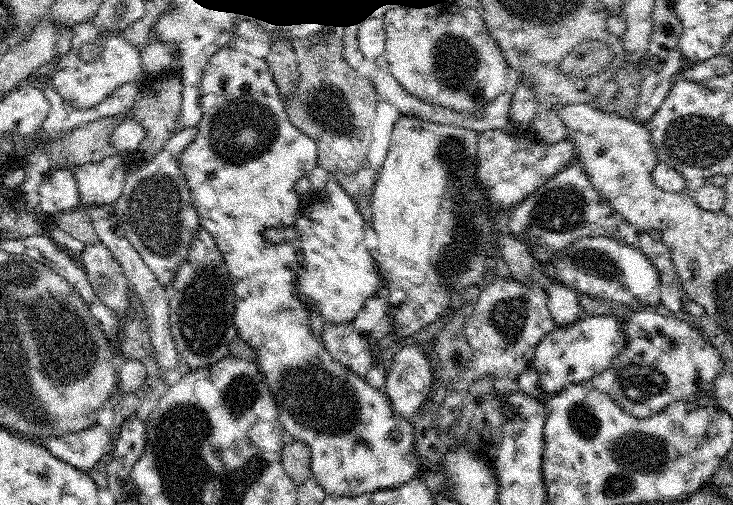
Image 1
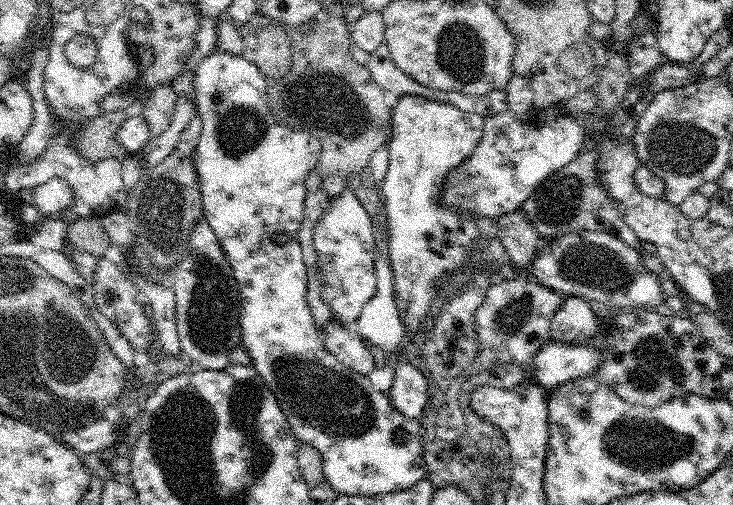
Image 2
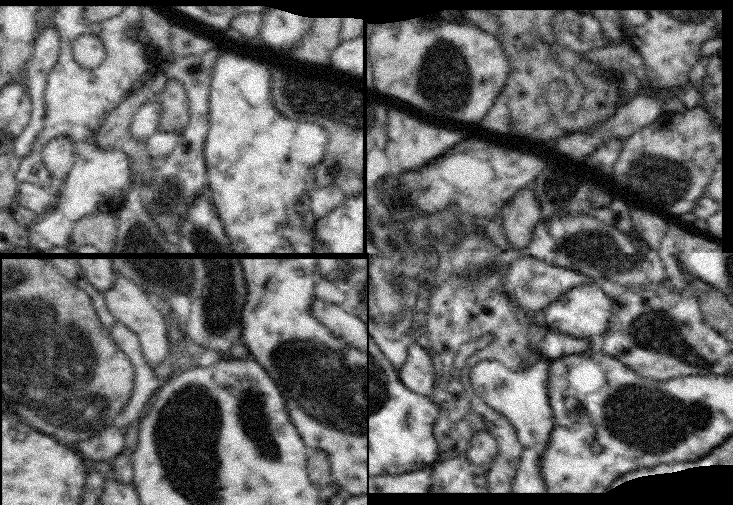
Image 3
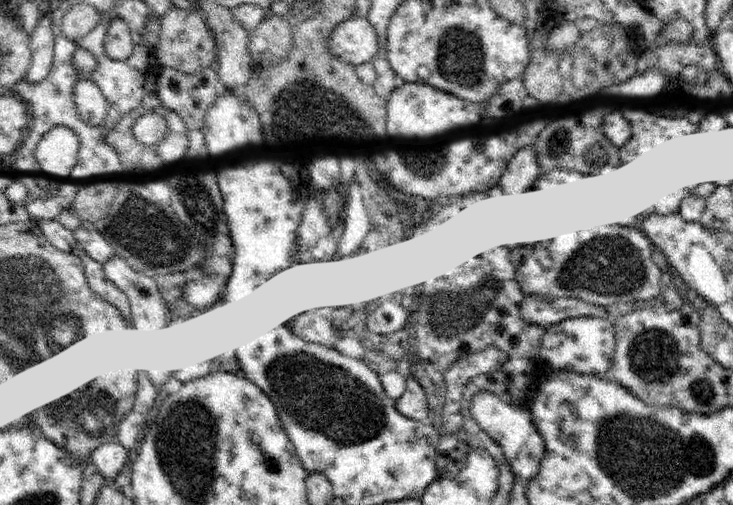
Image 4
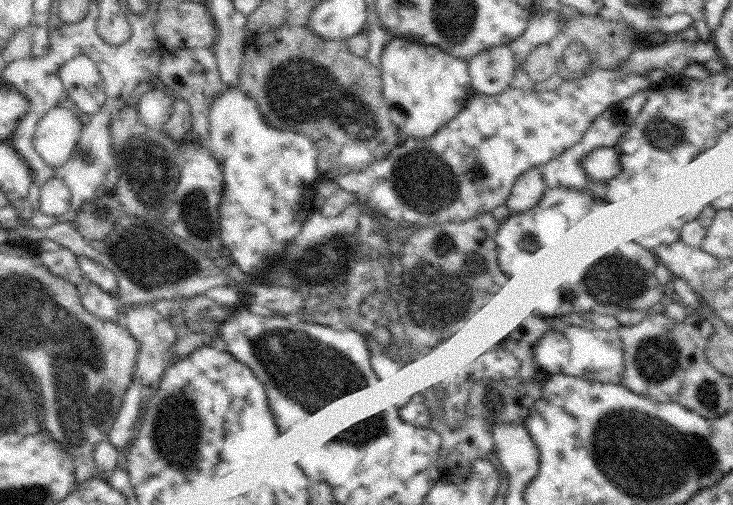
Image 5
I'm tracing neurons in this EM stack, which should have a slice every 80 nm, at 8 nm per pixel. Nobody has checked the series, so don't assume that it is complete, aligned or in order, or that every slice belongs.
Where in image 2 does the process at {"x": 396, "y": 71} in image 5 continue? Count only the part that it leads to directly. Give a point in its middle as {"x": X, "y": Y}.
{"x": 430, "y": 137}

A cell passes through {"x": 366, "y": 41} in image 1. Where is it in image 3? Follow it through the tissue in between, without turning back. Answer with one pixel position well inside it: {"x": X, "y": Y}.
{"x": 350, "y": 59}

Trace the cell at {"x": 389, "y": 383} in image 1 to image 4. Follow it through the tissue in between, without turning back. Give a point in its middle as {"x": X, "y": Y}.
{"x": 413, "y": 404}

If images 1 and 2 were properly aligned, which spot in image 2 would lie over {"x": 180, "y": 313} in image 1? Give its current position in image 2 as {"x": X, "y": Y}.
{"x": 184, "y": 321}

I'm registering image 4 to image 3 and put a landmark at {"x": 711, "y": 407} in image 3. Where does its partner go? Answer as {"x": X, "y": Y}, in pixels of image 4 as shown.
{"x": 709, "y": 450}

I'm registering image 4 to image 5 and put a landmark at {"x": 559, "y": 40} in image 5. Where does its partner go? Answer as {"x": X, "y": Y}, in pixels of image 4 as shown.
{"x": 564, "y": 60}

